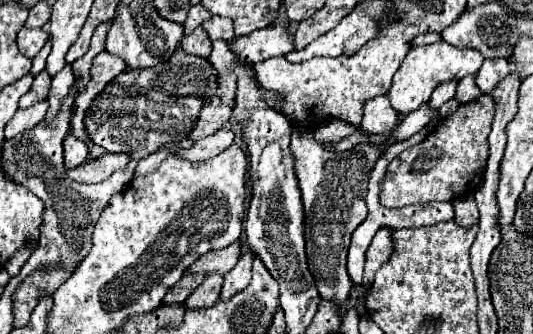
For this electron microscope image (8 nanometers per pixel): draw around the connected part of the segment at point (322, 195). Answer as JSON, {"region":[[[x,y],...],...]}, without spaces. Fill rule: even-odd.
{"region":[[[428,106],[418,108],[416,112],[410,112],[400,128],[396,128],[384,144],[368,144],[362,142],[356,148],[348,152],[334,152],[326,150],[322,144],[314,140],[314,132],[304,128],[294,128],[290,138],[290,150],[294,158],[294,170],[302,192],[302,204],[306,214],[306,254],[308,254],[308,266],[312,276],[316,278],[318,292],[322,300],[332,300],[338,304],[340,318],[344,318],[344,302],[352,296],[352,290],[356,290],[356,284],[348,278],[346,270],[346,258],[348,258],[348,242],[354,232],[354,228],[366,218],[366,192],[368,192],[368,174],[372,172],[376,160],[384,154],[384,150],[400,142],[404,138],[410,138],[418,134],[430,118]]]}

